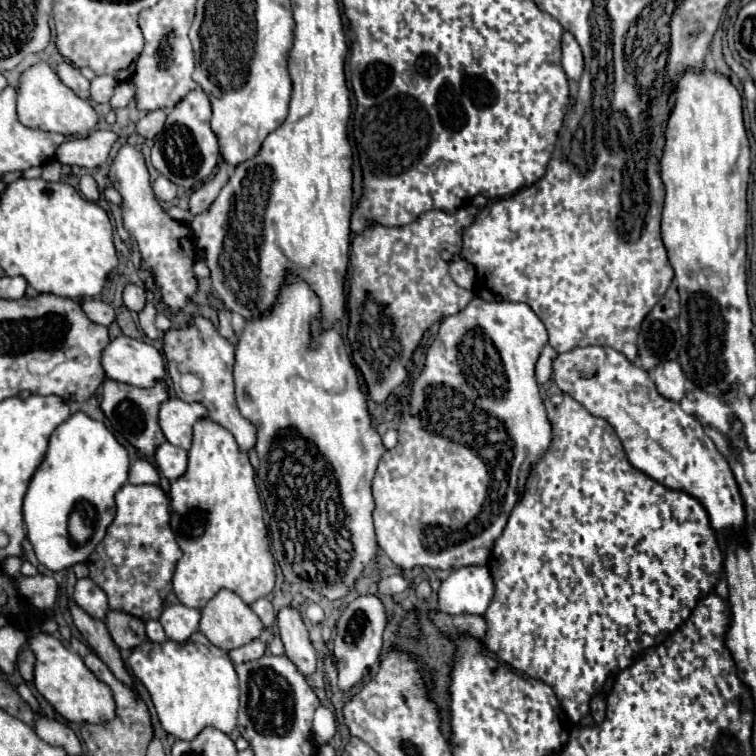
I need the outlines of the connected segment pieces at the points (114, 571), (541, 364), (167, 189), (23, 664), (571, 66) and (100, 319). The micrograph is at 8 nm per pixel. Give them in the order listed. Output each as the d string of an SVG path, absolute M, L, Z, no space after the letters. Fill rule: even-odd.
M124 484L116 494L116 508L114 522L86 562L90 580L106 592L112 610L132 614L144 622L158 620L164 600L172 590L176 562L182 556L170 530L168 495L154 484Z
M546 344L542 348L542 352L540 352L538 362L536 362L536 380L540 384L544 384L544 382L548 382L552 378L552 360L554 358L556 358L556 350L550 344Z
M160 176L152 186L154 186L154 194L156 194L158 200L162 200L162 202L170 202L170 200L176 198L176 190L178 190L178 188L176 188L176 184L170 182L168 178Z
M22 650L18 654L18 672L22 674L24 680L32 680L34 678L34 662L36 662L36 656L32 650Z
M564 30L562 34L562 66L568 74L568 78L572 80L580 80L584 62L582 62L582 50L576 42L576 38L572 36L572 32Z
M98 298L84 300L82 306L84 306L84 312L88 314L88 318L90 318L92 322L96 322L96 324L110 326L110 324L116 320L112 306L106 304L106 302L102 302L102 300L98 300Z

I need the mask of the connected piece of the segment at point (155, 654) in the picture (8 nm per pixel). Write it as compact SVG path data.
M200 632L184 644L172 640L154 644L146 640L132 650L128 664L134 676L150 692L162 728L174 738L192 740L206 726L224 734L230 734L236 728L240 694L238 674L228 658L228 652L212 646Z

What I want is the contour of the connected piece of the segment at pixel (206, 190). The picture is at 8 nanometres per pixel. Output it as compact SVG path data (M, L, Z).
M222 162L218 174L214 176L214 180L200 186L200 190L194 190L194 194L190 196L190 212L192 214L202 214L212 206L212 202L214 202L216 194L220 192L220 188L228 182L228 168L230 166Z

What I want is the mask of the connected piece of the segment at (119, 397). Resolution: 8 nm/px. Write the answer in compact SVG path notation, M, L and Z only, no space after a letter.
M106 378L104 386L102 386L100 408L102 408L104 416L110 420L112 428L124 440L128 440L144 456L152 456L152 454L156 454L158 446L166 440L160 424L158 424L158 410L164 400L168 400L166 382L156 382L156 386L152 386L152 388L134 388L134 386Z

